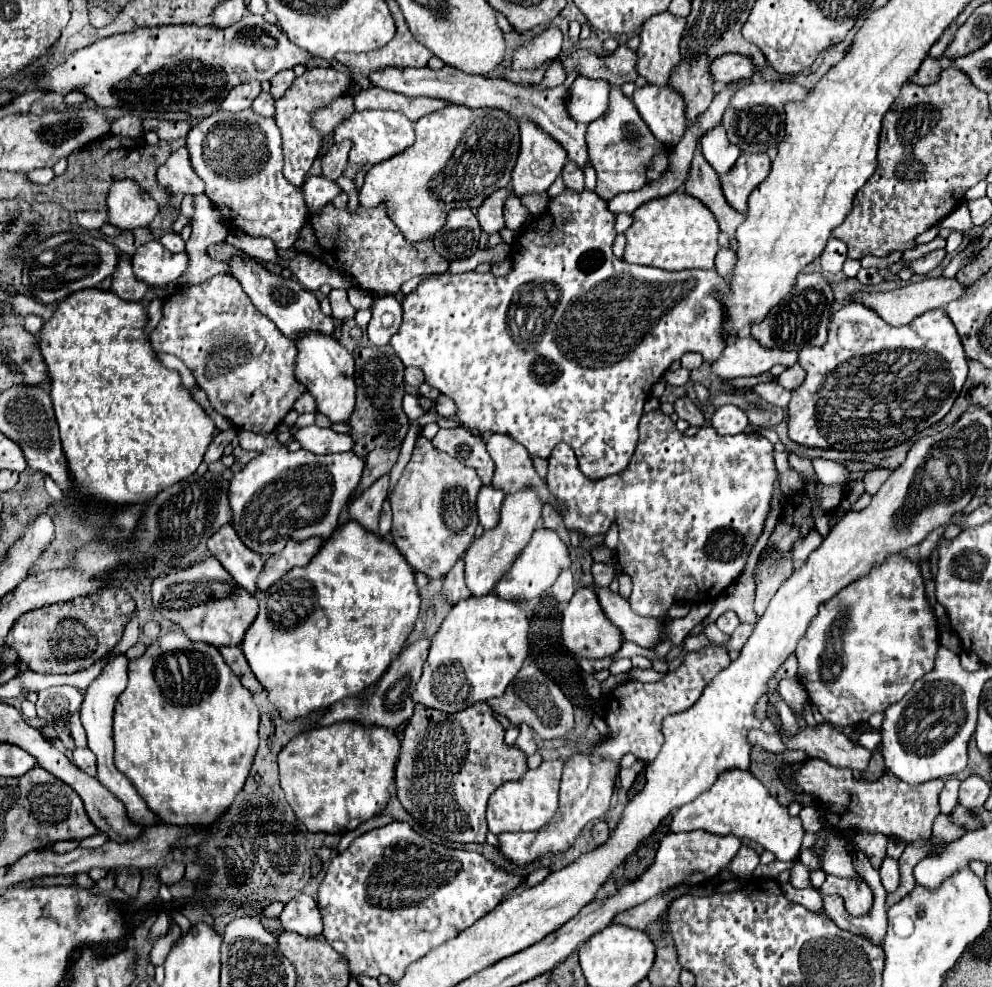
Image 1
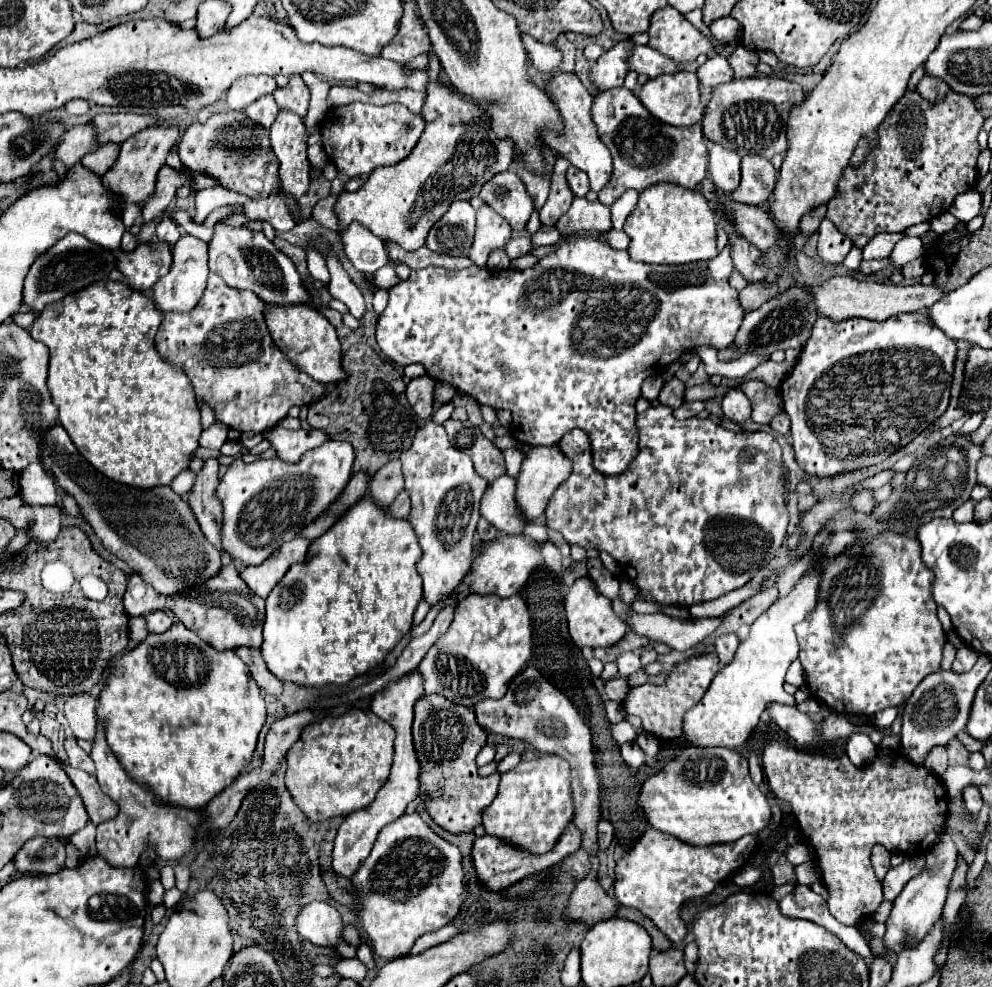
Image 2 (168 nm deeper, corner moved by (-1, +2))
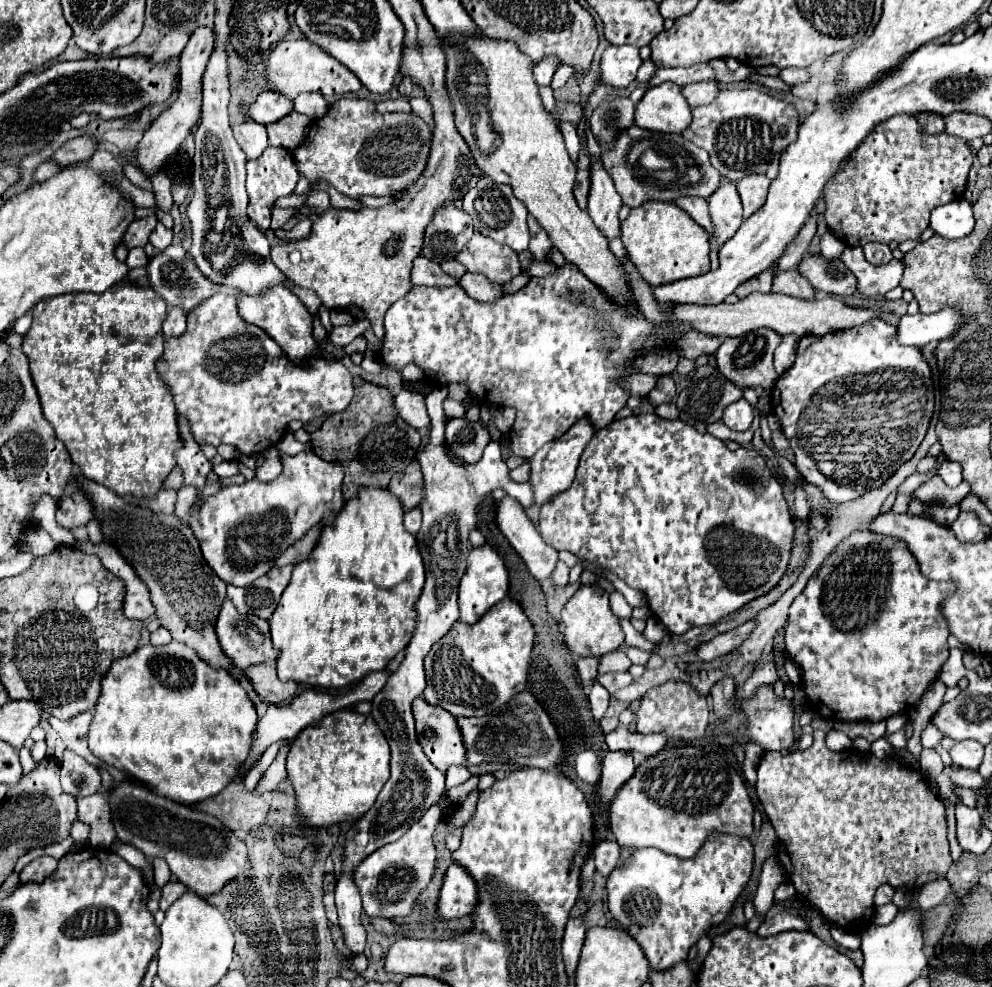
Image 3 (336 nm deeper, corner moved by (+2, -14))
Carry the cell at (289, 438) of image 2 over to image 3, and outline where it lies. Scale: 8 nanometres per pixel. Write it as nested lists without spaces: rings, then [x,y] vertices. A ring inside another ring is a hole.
[[[268,448],[268,452],[264,452],[266,460],[262,466],[256,468],[254,478],[260,482],[272,482],[278,474],[280,474],[280,458],[278,458],[278,448]]]

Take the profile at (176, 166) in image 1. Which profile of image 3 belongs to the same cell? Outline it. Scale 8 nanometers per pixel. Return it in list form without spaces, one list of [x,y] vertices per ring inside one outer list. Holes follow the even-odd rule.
[[[150,216],[150,218],[140,218],[140,220],[134,220],[128,230],[124,232],[124,238],[122,238],[122,244],[130,250],[130,248],[136,248],[136,246],[146,246],[148,244],[148,236],[152,232],[152,228],[156,226],[156,218]]]

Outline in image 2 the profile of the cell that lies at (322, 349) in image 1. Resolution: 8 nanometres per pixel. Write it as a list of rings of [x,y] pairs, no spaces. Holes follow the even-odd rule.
[[[267,308],[265,312],[267,328],[273,336],[273,342],[283,350],[285,358],[301,372],[325,386],[335,386],[347,380],[343,368],[343,350],[337,338],[337,330],[323,318],[315,308]]]

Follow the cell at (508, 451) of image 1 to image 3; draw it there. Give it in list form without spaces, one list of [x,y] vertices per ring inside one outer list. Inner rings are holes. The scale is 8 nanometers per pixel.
[[[524,462],[522,466],[510,470],[510,478],[512,478],[514,482],[528,482],[528,478],[530,478],[530,464]]]

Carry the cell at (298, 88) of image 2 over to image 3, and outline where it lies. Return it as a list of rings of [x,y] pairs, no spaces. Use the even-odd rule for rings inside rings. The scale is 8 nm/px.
[[[300,112],[288,114],[284,120],[268,124],[268,140],[272,146],[294,150],[304,142],[304,136],[310,132],[312,120]]]

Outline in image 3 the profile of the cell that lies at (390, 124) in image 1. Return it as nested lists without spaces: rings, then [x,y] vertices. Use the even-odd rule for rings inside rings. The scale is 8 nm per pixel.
[[[340,98],[336,100],[328,112],[312,124],[312,130],[308,132],[306,140],[294,148],[292,156],[298,168],[298,174],[304,176],[310,184],[316,184],[318,180],[328,182],[334,186],[340,194],[346,194],[350,198],[358,196],[396,196],[406,186],[414,184],[428,162],[430,154],[430,128],[428,124],[416,116],[414,112],[376,112],[376,102],[372,100],[358,100],[358,98]]]

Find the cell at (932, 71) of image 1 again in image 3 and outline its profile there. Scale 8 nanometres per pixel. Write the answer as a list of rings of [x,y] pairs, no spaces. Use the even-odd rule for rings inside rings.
[[[920,114],[918,124],[928,132],[928,134],[942,134],[944,132],[944,120],[940,116],[932,114]]]

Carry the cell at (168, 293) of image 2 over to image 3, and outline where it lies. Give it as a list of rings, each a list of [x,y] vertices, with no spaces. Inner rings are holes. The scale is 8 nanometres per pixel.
[[[170,308],[168,318],[164,320],[164,336],[182,336],[186,330],[186,314],[182,308]]]

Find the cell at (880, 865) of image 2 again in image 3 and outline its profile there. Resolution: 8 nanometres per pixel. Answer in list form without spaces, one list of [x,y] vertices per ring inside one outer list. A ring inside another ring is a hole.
[[[882,884],[882,886],[876,890],[874,906],[884,906],[884,904],[892,902],[892,896],[894,896],[894,888],[892,888],[892,886],[888,886],[888,884]]]

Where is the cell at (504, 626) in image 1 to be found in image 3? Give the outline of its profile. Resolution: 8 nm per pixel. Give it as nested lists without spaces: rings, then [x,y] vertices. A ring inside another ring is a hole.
[[[510,598],[494,604],[476,624],[456,622],[428,652],[424,660],[424,698],[452,716],[486,716],[522,692],[528,680],[534,626],[522,606]]]

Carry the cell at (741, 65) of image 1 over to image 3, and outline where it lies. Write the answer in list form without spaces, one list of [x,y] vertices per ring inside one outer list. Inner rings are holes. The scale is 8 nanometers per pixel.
[[[696,82],[696,84],[686,84],[682,86],[682,96],[690,104],[690,108],[704,106],[716,98],[716,92],[720,86],[716,82]]]

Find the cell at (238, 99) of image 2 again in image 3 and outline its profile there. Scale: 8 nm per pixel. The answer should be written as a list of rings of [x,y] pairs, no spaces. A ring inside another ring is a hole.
[[[262,92],[252,104],[242,106],[242,110],[260,124],[272,124],[284,116],[288,116],[294,110],[292,100],[288,100],[284,94],[280,92]]]

